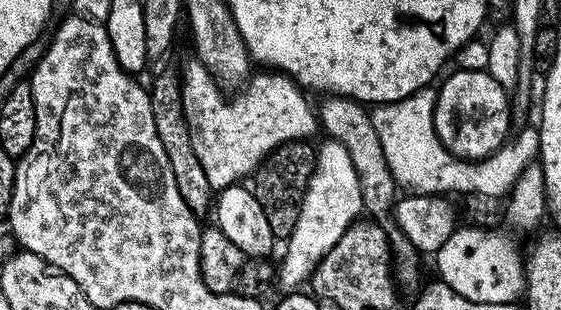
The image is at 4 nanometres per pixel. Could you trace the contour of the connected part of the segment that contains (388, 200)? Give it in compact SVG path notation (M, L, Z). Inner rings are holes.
M326 96L319 105L319 125L326 138L333 138L342 143L350 152L355 171L362 185L362 203L370 213L394 212L399 200L399 186L379 143L379 135L375 135L375 127L369 118L370 110L360 101L349 97Z

